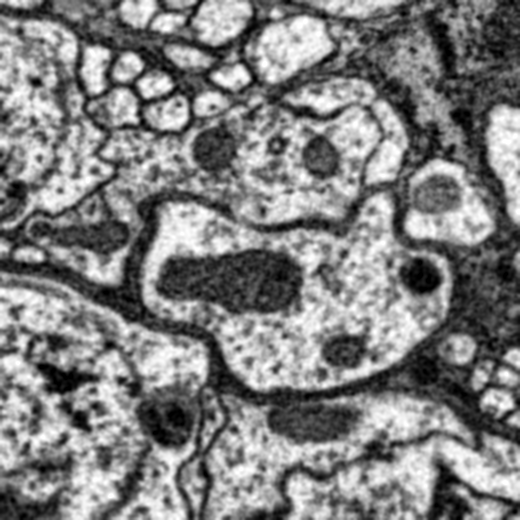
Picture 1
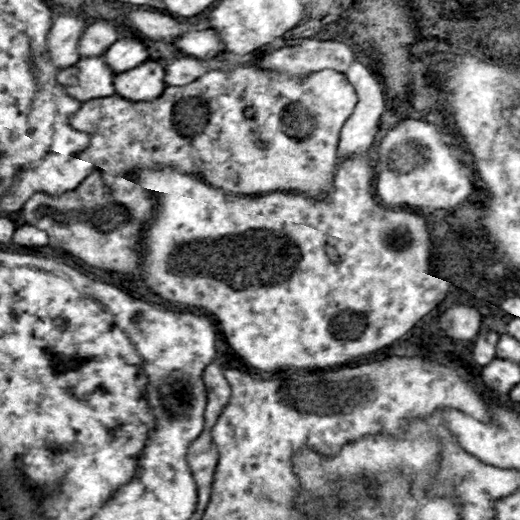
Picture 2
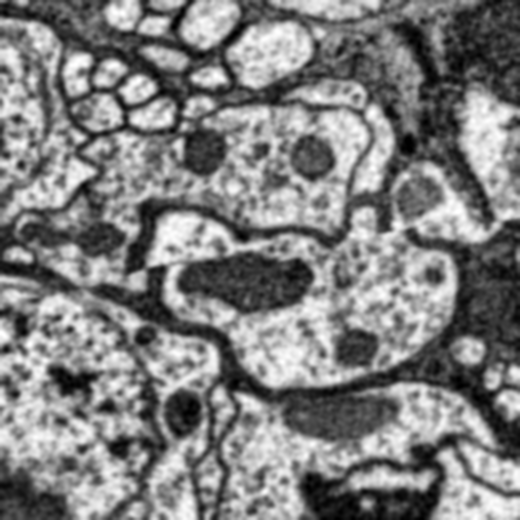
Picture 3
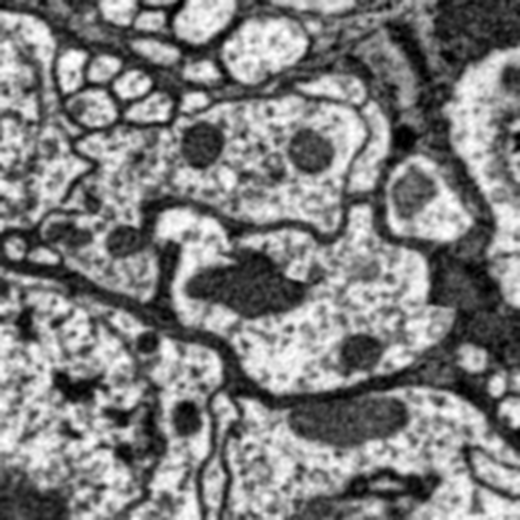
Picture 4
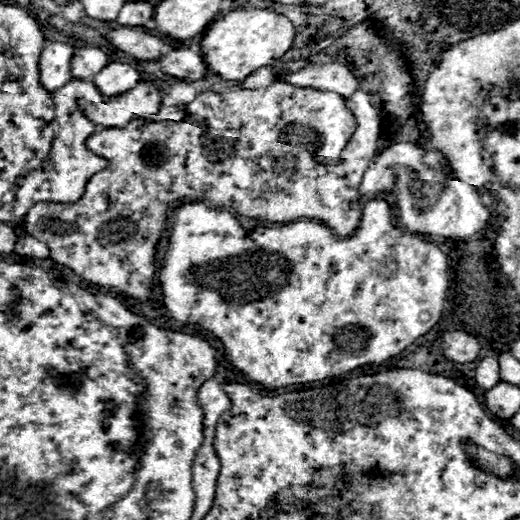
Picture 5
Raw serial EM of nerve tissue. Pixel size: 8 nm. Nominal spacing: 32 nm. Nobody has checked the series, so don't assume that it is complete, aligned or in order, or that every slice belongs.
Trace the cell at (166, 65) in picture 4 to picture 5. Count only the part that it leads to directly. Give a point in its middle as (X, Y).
(141, 46)

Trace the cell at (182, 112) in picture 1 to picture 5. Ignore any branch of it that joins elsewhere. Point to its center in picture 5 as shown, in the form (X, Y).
(144, 101)

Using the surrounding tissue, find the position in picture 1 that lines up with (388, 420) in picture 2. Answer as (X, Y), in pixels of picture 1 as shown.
(382, 446)

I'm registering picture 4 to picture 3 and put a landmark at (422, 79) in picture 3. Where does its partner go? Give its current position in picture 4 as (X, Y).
(419, 74)

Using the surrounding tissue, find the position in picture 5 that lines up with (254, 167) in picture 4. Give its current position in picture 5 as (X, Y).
(270, 162)

